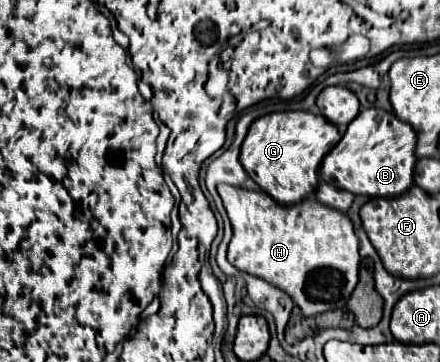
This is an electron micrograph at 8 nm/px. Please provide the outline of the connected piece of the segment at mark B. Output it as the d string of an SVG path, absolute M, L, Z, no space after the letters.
M375 107L363 109L347 127L341 141L327 153L319 175L353 195L397 197L413 185L413 167L417 161L415 143L415 131L393 113Z

